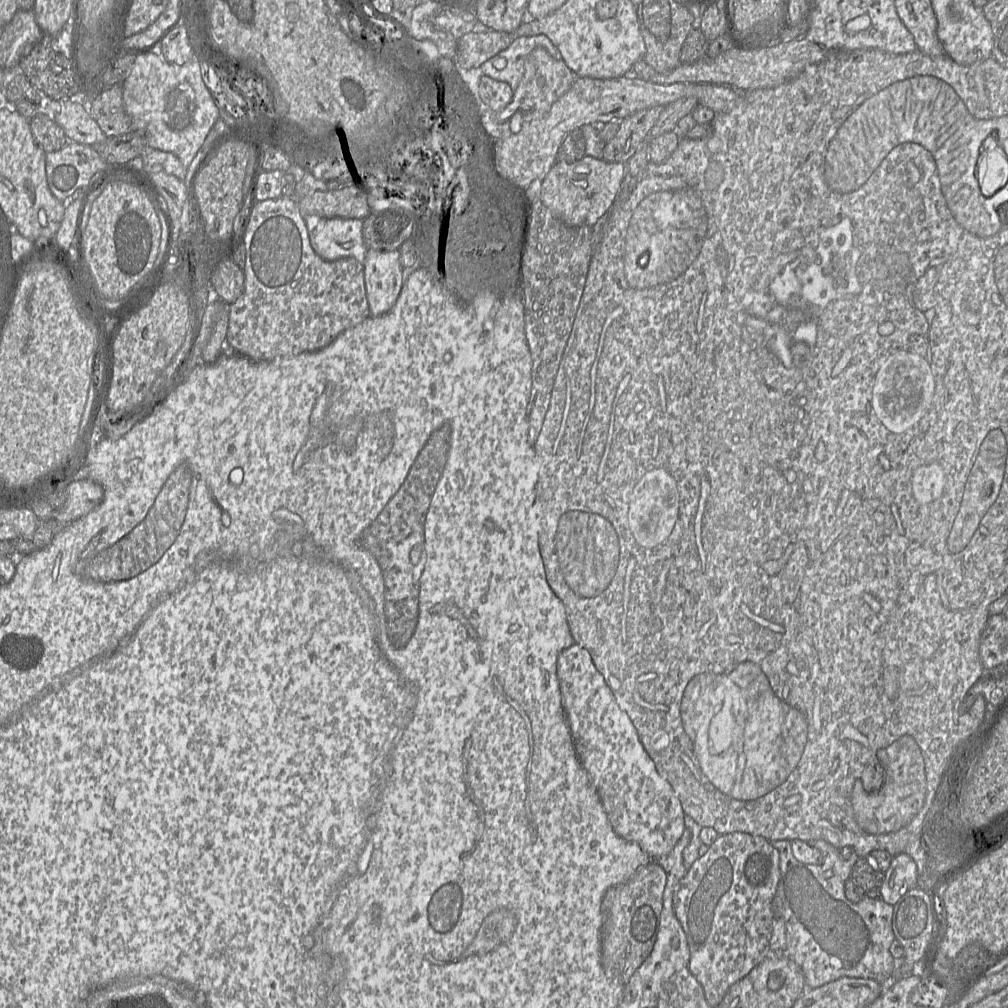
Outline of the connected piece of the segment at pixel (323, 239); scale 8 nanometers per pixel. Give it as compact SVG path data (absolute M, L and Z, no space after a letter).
M304 217L310 243L321 258L335 261L354 257L363 263L368 247L363 237L363 220L353 218Z

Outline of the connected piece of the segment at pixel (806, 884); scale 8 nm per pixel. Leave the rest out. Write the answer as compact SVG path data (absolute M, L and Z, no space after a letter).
M811 840L807 843L821 852L823 861L821 864L805 864L793 856L791 841L769 842L779 852L780 879L776 895L783 904L785 955L801 968L806 988L816 988L841 977L868 978L881 985L889 984L894 970L894 958L889 949L896 940L892 929L894 907L882 899L865 895L857 903L849 901L845 896L845 882L851 876L852 868L859 857L853 854L850 860L844 860L835 846L824 840Z

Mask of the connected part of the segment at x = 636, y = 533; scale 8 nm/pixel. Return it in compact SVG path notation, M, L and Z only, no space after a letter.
M665 468L645 473L634 486L628 503L628 524L637 544L651 548L669 540L679 515L678 485Z

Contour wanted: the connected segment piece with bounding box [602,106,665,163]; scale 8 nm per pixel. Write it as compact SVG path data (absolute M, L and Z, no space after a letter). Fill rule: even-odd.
M653 106L622 119L616 135L604 146L602 159L626 163L643 143L664 108Z

